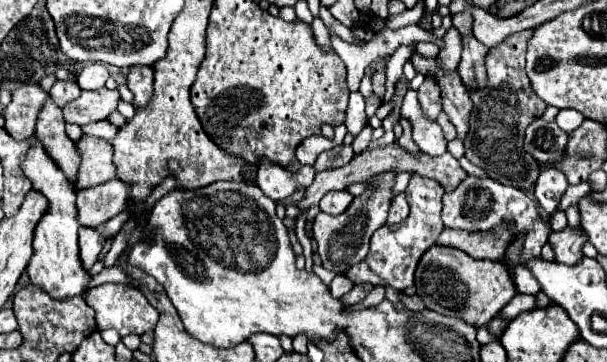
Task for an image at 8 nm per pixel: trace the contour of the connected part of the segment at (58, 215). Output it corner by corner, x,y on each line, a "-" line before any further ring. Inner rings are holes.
36,139
30,147
30,153
26,155
22,163
24,175
32,181
32,189
38,189
42,195
46,195
50,207
46,215
38,221
34,229
34,253
30,257
30,263
26,267
30,281
38,287
42,287
50,297
64,299
82,295
86,291
86,283
90,281
90,273
82,267
78,257
78,221
76,221
76,189
70,187
70,181
66,181
66,175
62,169
50,159
42,143

